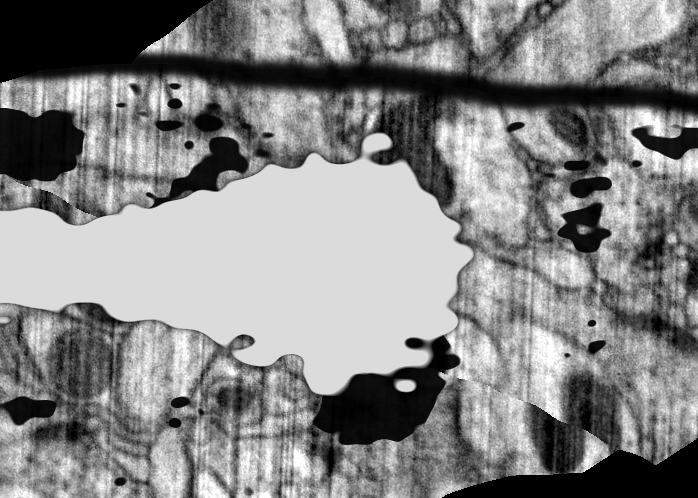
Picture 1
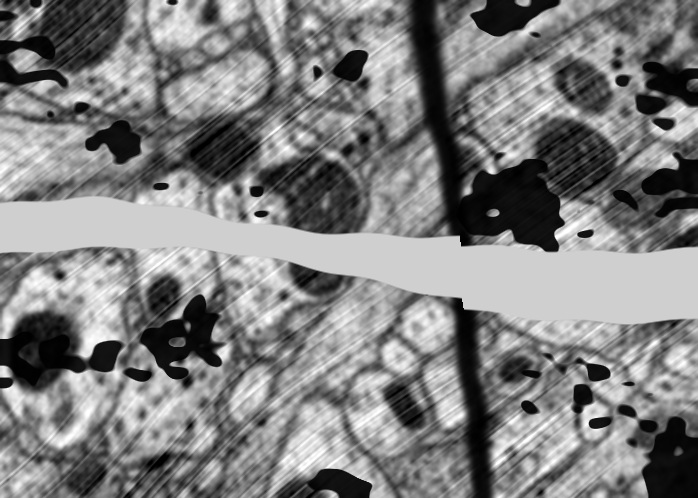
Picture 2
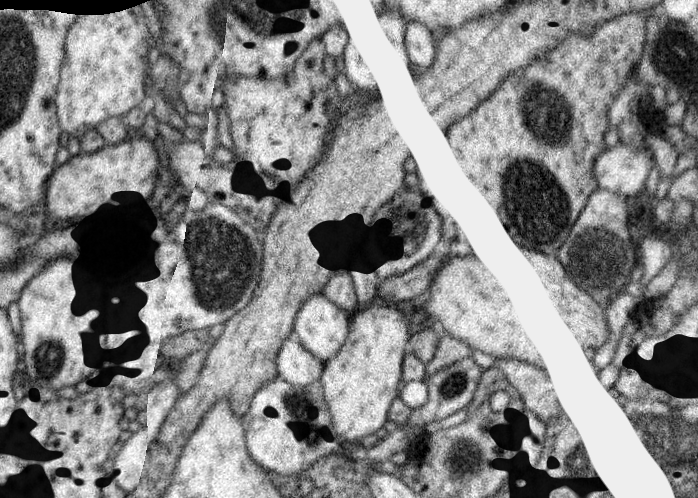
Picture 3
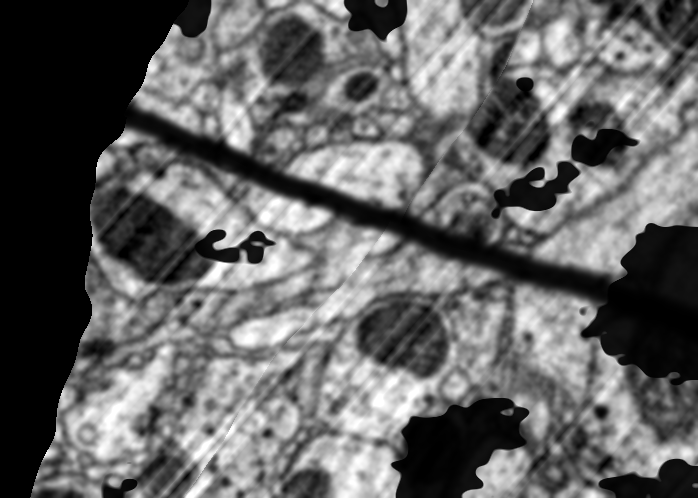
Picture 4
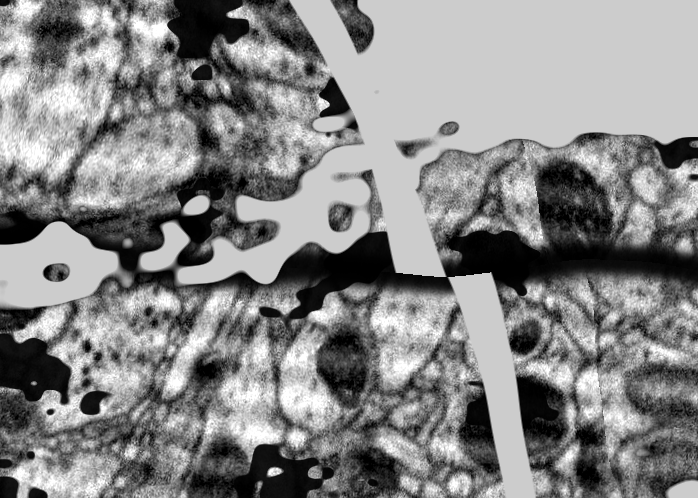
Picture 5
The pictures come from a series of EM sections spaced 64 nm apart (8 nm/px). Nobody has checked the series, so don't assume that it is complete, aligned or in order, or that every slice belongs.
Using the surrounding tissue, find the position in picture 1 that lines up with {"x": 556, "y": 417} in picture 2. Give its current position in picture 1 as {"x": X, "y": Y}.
{"x": 237, "y": 467}

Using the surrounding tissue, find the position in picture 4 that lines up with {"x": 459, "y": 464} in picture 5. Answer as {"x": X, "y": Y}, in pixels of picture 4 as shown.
{"x": 248, "y": 83}

